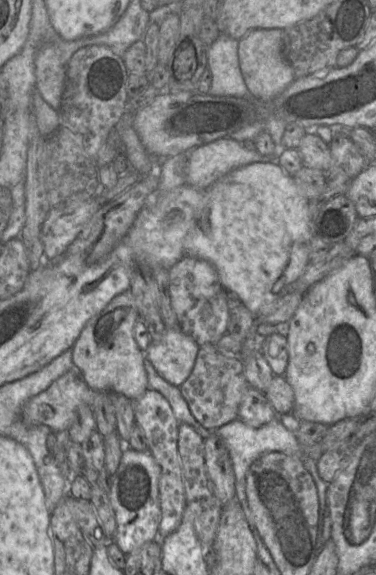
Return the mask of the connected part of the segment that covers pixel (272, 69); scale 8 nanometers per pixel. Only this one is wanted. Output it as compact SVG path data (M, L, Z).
M255 29L239 40L238 56L241 72L254 98L274 98L296 78L292 66L283 54L283 32L283 29Z

